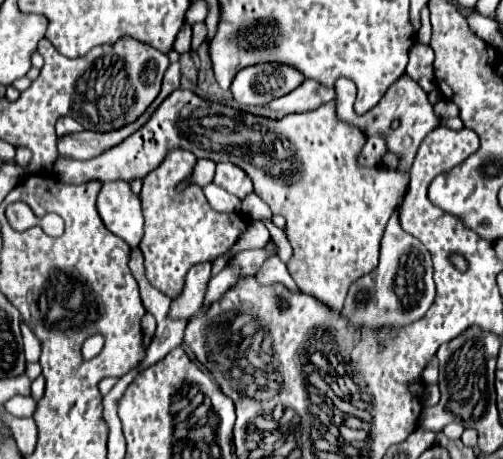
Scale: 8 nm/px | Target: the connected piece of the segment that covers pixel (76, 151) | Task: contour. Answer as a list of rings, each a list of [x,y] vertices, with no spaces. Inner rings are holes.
[[[141,120],[117,130],[117,132],[91,132],[84,130],[73,133],[73,136],[57,139],[57,148],[60,156],[78,160],[91,160],[99,156],[101,152],[121,144],[125,138],[129,138],[133,132],[141,128]]]

